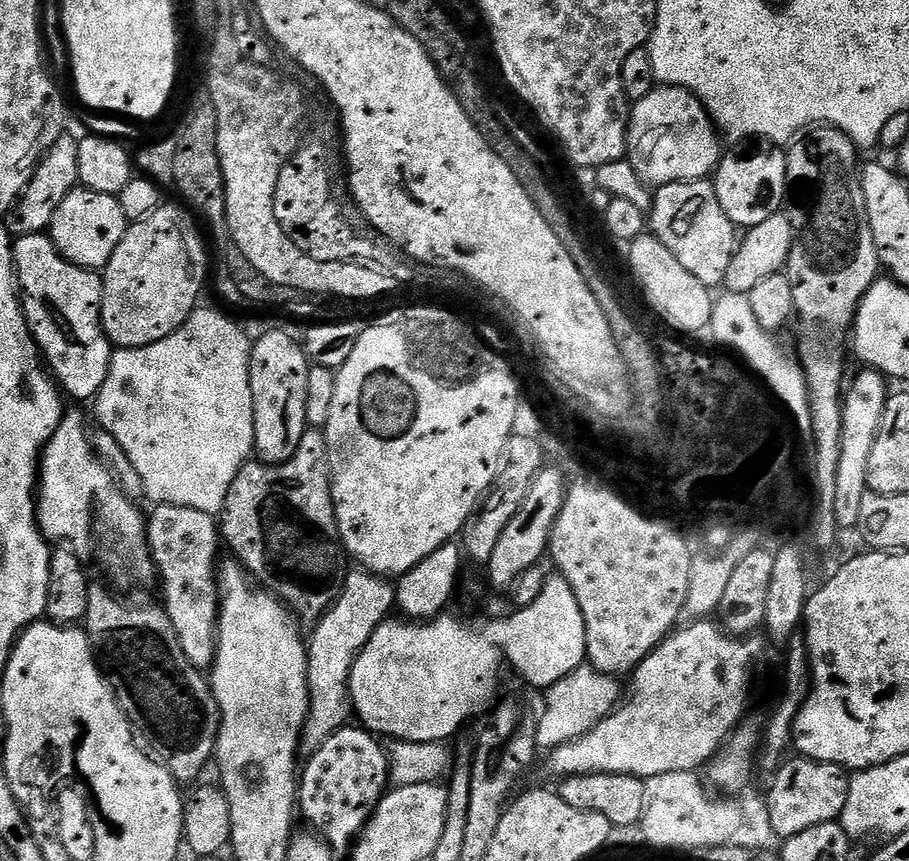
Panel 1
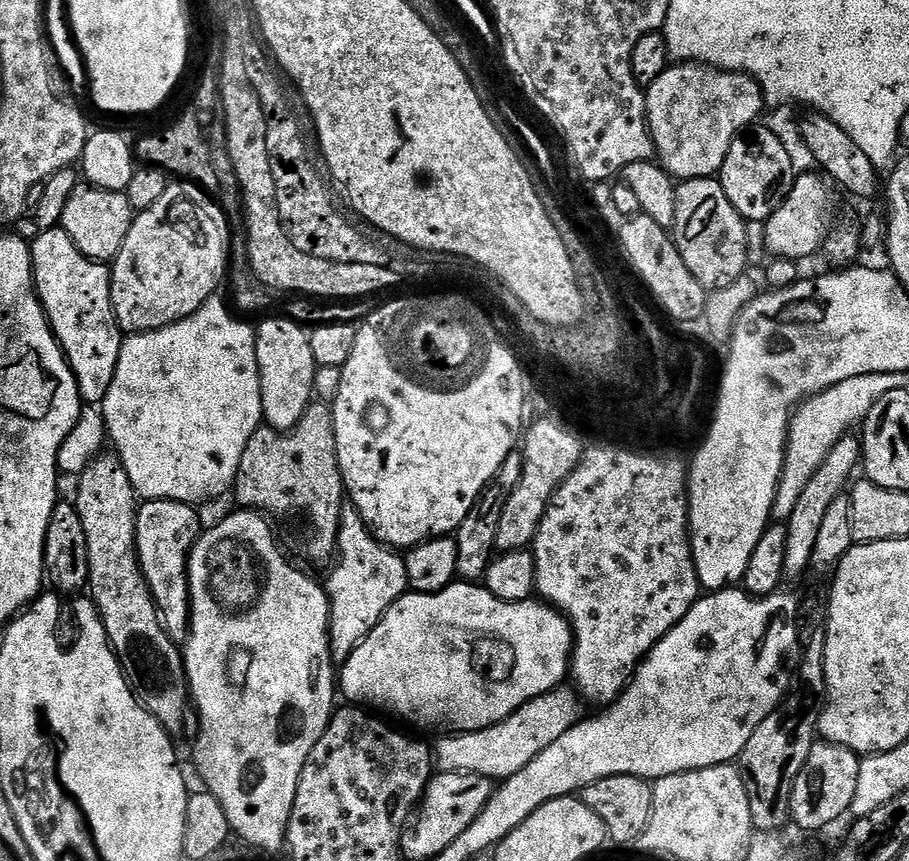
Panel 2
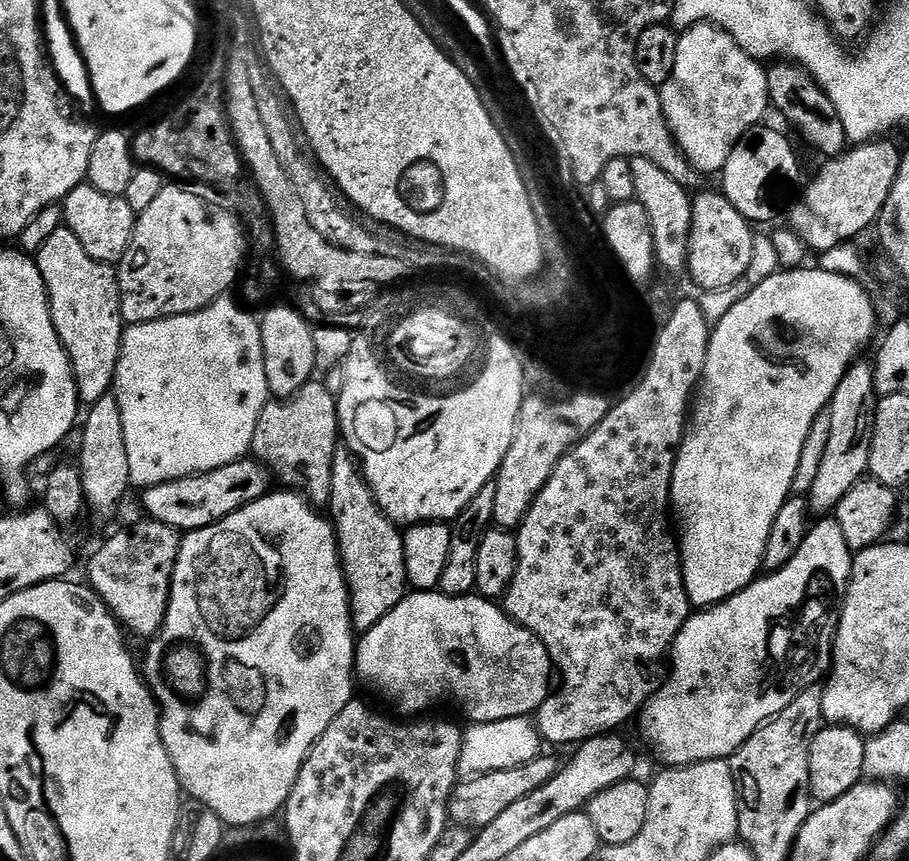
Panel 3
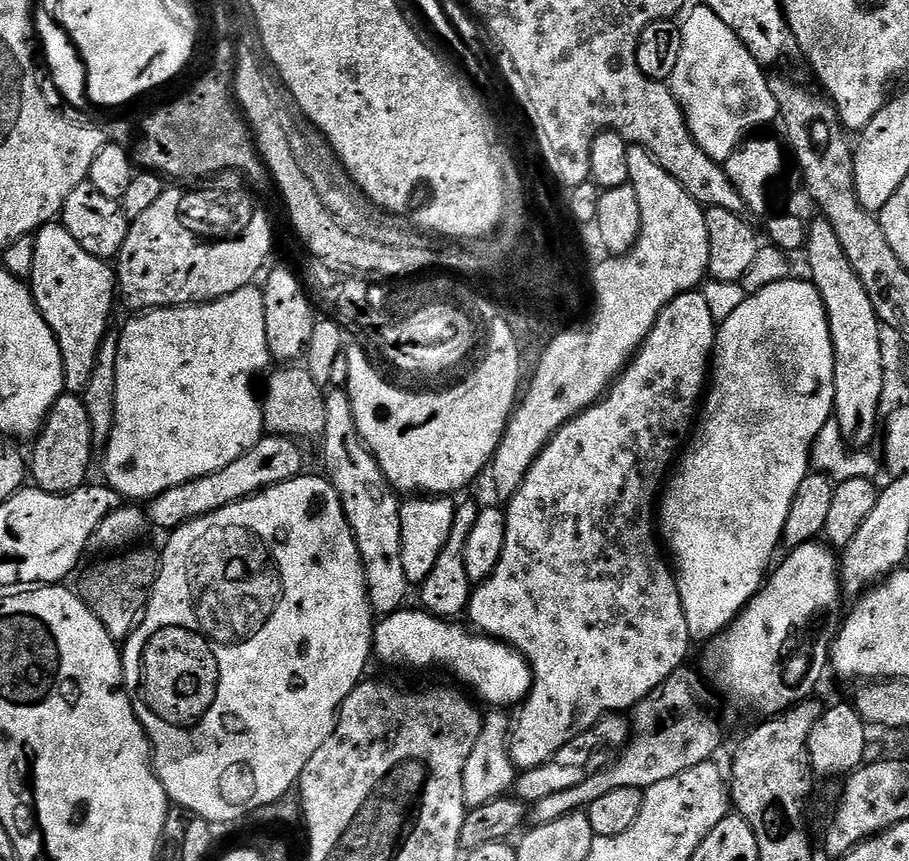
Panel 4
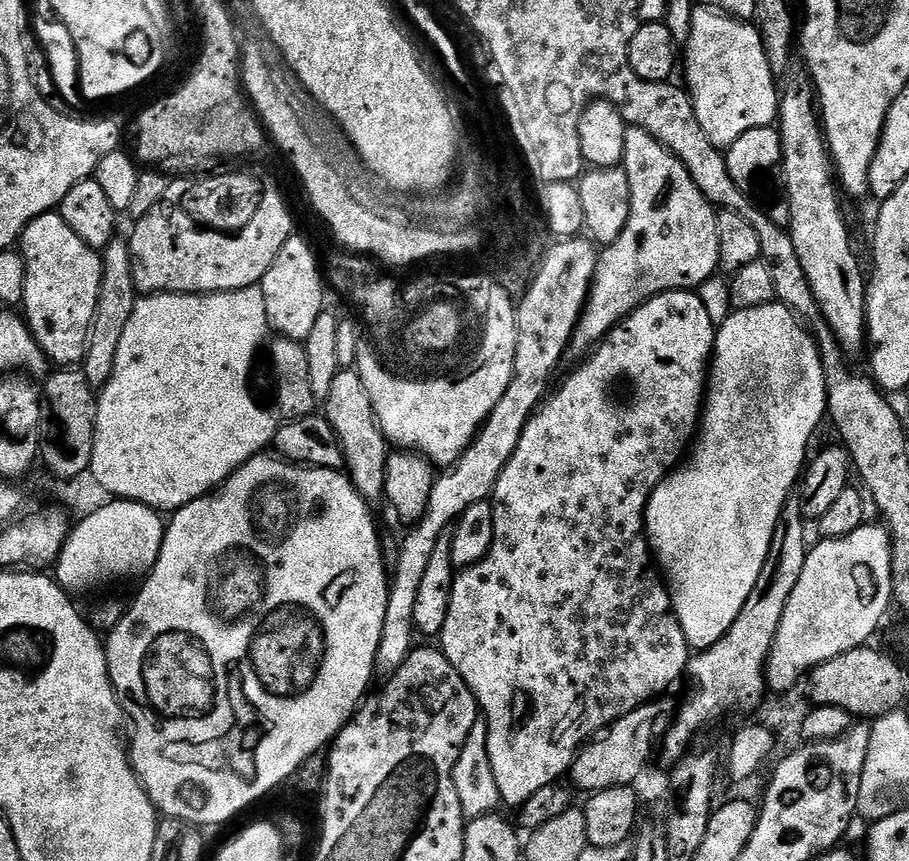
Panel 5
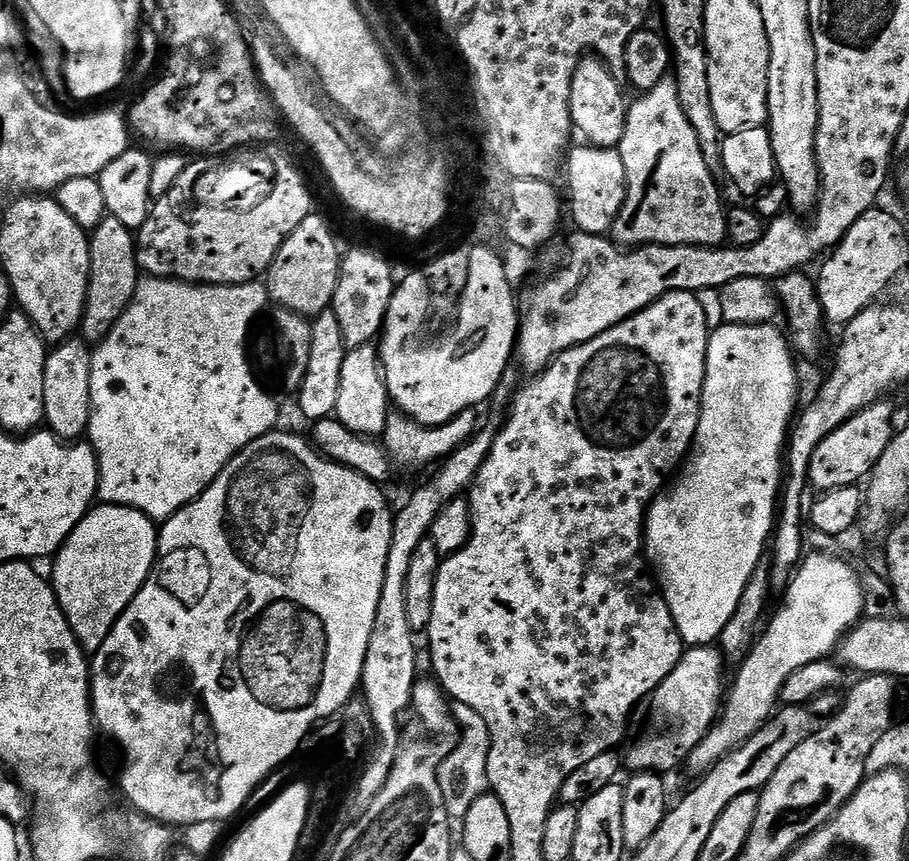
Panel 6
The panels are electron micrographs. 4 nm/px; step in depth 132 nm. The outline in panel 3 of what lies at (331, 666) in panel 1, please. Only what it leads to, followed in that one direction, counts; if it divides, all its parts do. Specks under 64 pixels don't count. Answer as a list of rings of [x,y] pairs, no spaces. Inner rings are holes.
[[[337,451],[332,462],[332,481],[330,482],[330,498],[328,499],[327,507],[332,508],[330,511],[331,519],[334,521],[336,530],[336,544],[340,548],[340,567],[344,569],[344,580],[348,584],[348,607],[352,617],[352,626],[357,633],[363,634],[369,632],[378,622],[382,622],[382,618],[386,618],[386,614],[390,610],[394,610],[394,606],[398,606],[398,602],[402,602],[406,593],[409,591],[408,575],[406,574],[406,558],[404,557],[404,537],[401,529],[389,520],[388,515],[384,513],[378,506],[378,502],[374,498],[374,494],[370,490],[370,486],[364,481],[363,475],[358,467],[357,461],[353,459],[347,451]]]

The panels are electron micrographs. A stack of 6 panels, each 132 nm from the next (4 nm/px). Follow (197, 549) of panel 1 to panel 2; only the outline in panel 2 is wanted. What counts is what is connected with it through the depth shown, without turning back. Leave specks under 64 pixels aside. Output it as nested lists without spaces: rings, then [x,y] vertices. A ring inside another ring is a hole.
[[[146,500],[136,510],[136,553],[140,559],[140,569],[152,591],[152,601],[160,614],[160,622],[166,634],[178,646],[188,639],[188,625],[192,623],[192,599],[188,593],[188,559],[192,557],[192,547],[202,535],[200,516],[191,504],[177,500]]]

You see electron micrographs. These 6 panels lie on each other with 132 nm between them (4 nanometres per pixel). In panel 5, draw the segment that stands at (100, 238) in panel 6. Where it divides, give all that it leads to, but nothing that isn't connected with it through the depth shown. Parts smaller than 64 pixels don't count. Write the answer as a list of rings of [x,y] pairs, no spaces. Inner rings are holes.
[[[113,238],[102,250],[102,286],[98,290],[98,306],[94,310],[92,333],[88,336],[88,349],[82,361],[82,371],[86,374],[93,390],[103,388],[104,383],[112,377],[114,358],[118,358],[118,346],[122,342],[122,330],[126,330],[126,322],[130,322],[130,314],[134,314],[134,306],[138,299],[132,270],[132,245],[127,239],[120,239]]]

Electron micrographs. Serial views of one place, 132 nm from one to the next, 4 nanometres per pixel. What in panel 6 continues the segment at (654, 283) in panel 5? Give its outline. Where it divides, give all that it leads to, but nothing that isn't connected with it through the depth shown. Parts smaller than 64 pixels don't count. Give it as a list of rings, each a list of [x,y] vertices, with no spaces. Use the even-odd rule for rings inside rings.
[[[665,78],[658,86],[635,98],[636,101],[628,104],[626,134],[622,134],[618,149],[622,166],[626,166],[626,202],[622,202],[611,239],[621,246],[693,244],[699,248],[714,248],[723,245],[728,235],[726,204],[720,201],[718,182],[710,174],[710,166],[706,166],[706,158],[698,146],[698,134],[694,134],[694,126],[690,126],[686,114],[682,114],[675,79]]]

